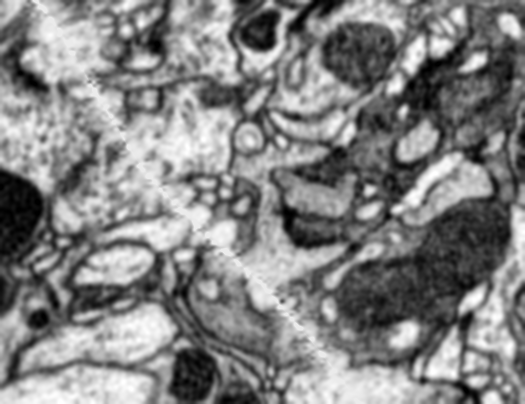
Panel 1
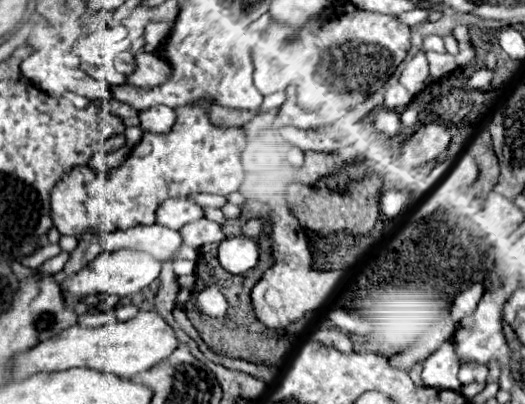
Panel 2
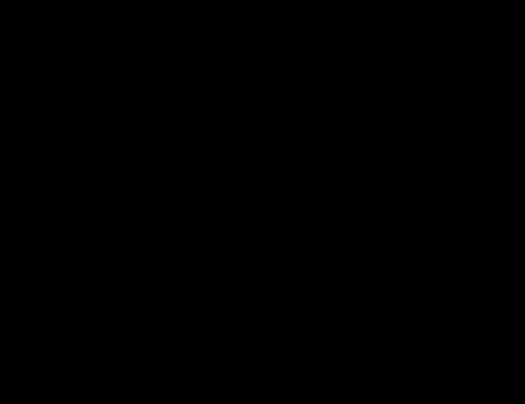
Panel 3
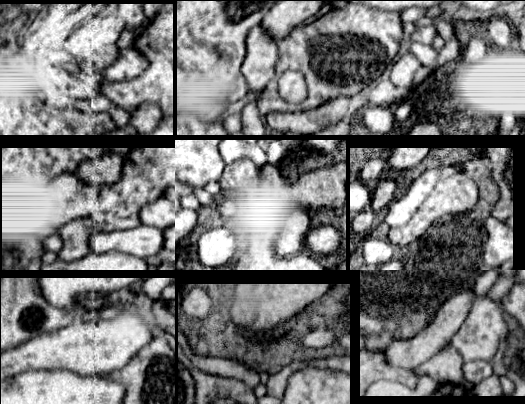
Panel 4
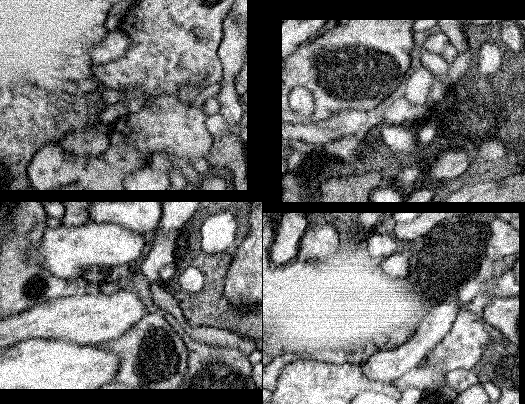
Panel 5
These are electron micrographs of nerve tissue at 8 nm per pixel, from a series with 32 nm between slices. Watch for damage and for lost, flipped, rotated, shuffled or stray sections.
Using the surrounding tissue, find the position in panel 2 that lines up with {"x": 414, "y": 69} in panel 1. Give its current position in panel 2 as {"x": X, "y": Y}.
{"x": 417, "y": 83}

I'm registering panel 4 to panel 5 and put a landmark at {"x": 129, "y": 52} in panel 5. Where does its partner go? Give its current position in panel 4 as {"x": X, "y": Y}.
{"x": 142, "y": 71}

